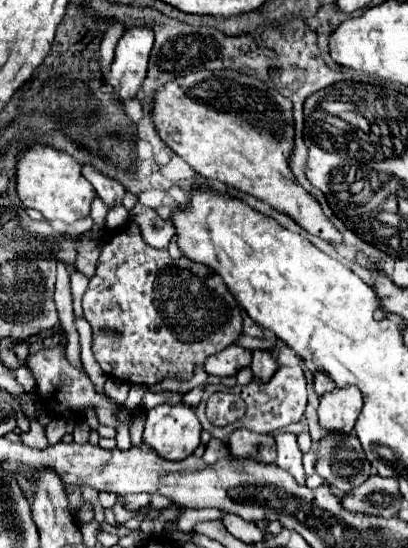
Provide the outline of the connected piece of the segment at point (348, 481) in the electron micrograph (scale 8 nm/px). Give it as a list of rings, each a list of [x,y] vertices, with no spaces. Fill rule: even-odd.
[[[328,433],[318,441],[316,473],[338,491],[348,493],[352,487],[370,477],[370,463],[356,435]]]

